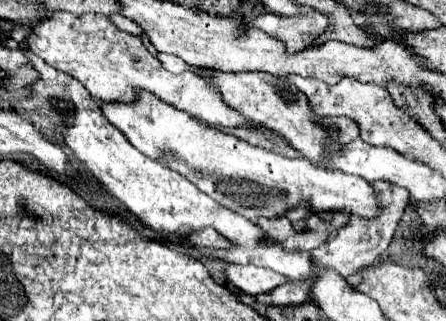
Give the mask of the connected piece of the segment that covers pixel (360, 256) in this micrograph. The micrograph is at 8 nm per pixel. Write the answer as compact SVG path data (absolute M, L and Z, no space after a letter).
M377 181L377 185L373 185L373 191L377 195L379 209L381 209L381 213L375 219L351 215L351 221L345 227L341 227L339 233L331 241L327 241L321 247L311 251L313 261L317 261L317 265L321 265L321 269L325 269L325 267L337 269L337 273L341 273L352 286L362 281L361 269L371 267L387 251L387 247L393 239L395 227L397 227L397 223L403 215L403 209L407 207L407 201L409 201L407 189L401 189L401 187L395 187L395 185L385 185L385 181Z

